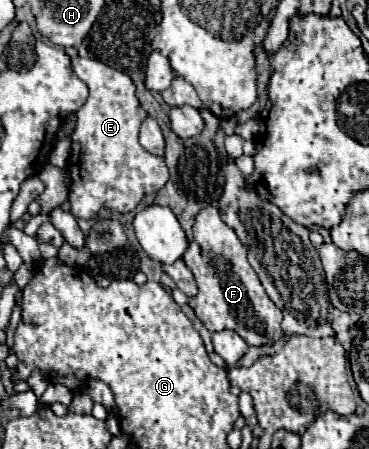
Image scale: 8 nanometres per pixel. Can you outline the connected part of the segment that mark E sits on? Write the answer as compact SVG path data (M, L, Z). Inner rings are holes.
M71 58L73 72L89 86L87 102L77 110L75 130L71 134L71 154L67 160L69 174L69 212L75 218L91 220L101 208L131 212L147 194L153 194L169 180L165 160L147 152L137 136L147 112L135 96L133 80L93 58Z

